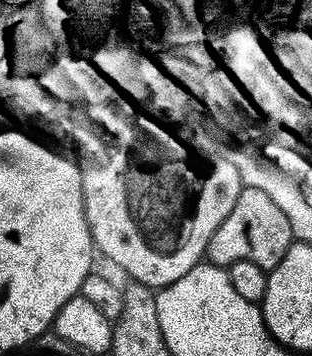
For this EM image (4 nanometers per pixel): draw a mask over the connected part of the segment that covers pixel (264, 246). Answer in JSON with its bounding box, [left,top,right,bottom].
[204,186,293,270]

